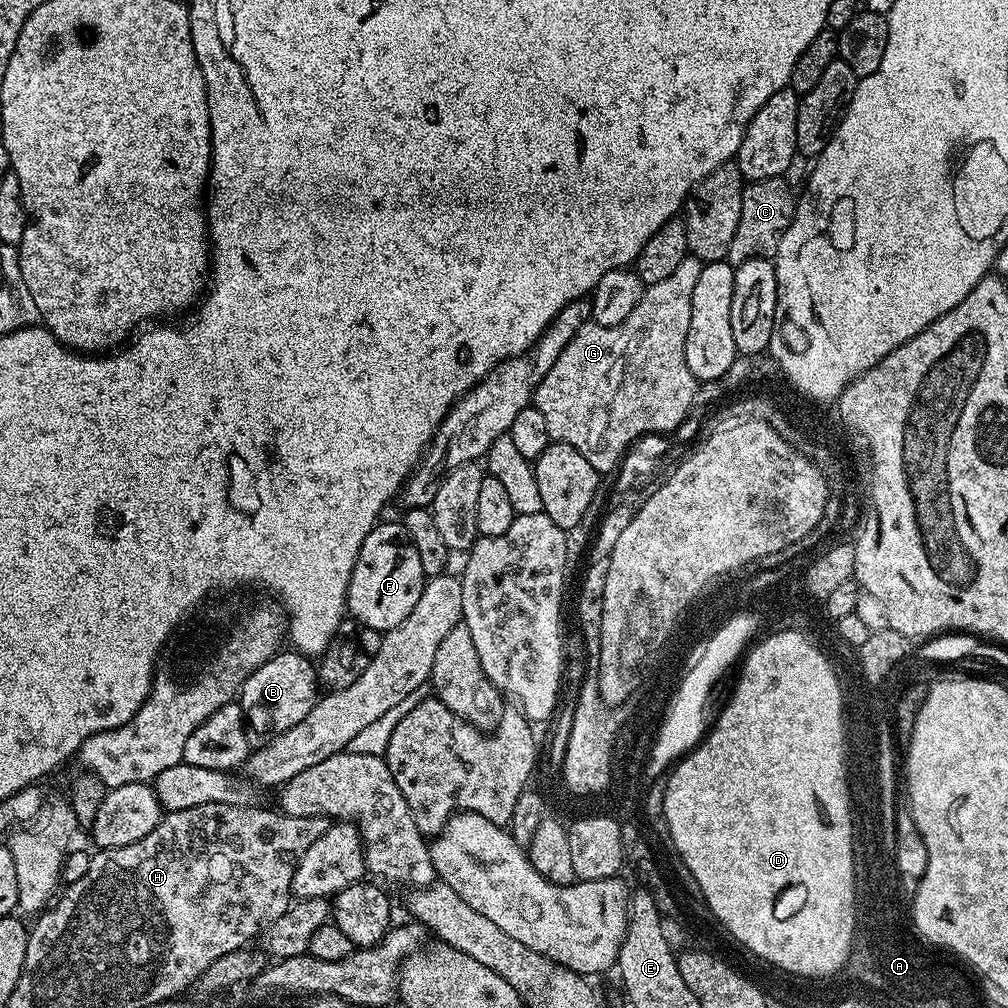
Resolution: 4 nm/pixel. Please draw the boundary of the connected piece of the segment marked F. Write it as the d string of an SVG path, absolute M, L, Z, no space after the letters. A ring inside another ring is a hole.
M377 523L370 534L366 534L366 542L362 542L362 550L358 550L358 558L350 574L346 605L351 619L357 624L365 624L382 634L410 618L410 610L418 606L418 598L423 594L426 583L418 550L414 550L414 542L410 542L410 534L403 523L384 523Z

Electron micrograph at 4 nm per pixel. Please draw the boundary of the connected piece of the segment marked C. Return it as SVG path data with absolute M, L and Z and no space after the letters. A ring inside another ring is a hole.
M775 176L765 180L753 180L742 194L742 218L738 218L738 230L734 230L734 242L730 242L730 250L726 257L729 264L735 266L753 260L759 256L775 257L778 242L782 242L782 234L790 226L796 213L797 193L787 184L787 179Z

